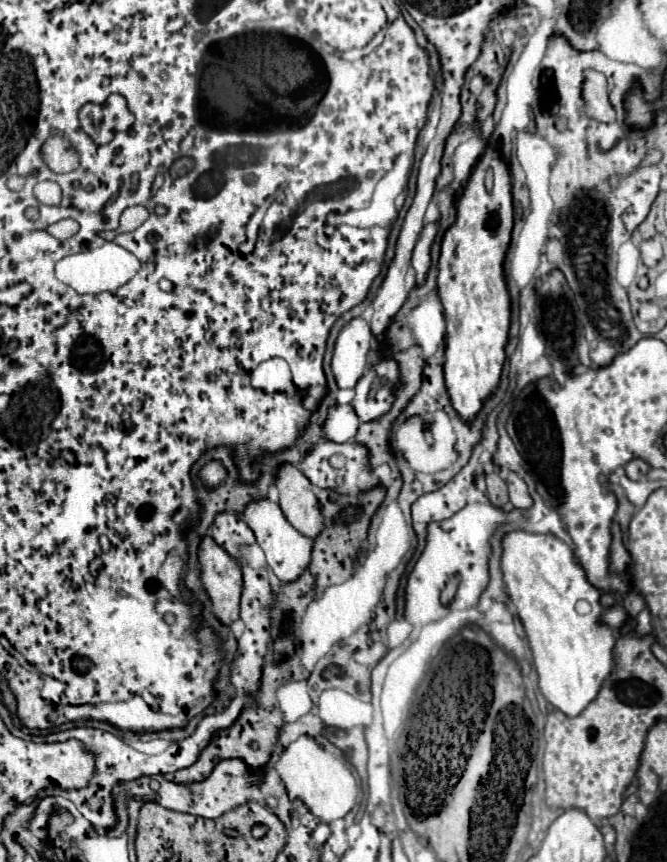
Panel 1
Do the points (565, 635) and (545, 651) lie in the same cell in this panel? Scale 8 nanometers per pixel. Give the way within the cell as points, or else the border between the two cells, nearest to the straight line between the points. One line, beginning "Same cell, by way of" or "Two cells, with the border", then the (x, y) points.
Same cell, by way of (555, 643)

